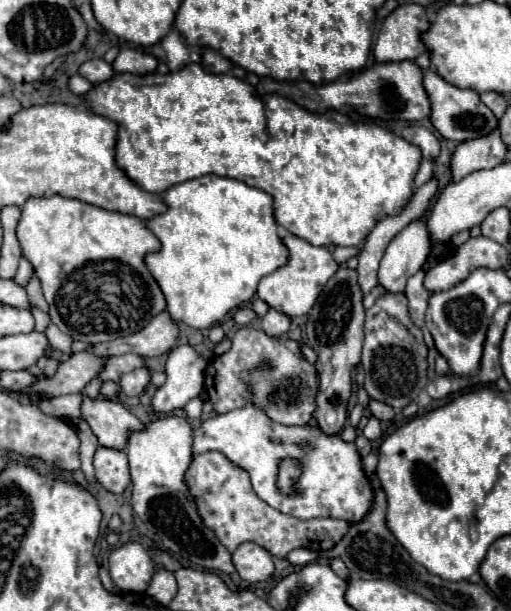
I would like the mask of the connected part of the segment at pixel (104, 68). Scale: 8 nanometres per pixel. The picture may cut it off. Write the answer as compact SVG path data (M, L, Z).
M91 59L91 61L83 63L81 69L79 69L79 73L85 79L89 79L93 85L99 85L103 81L109 81L113 77L111 65L107 61L103 61L103 59Z

